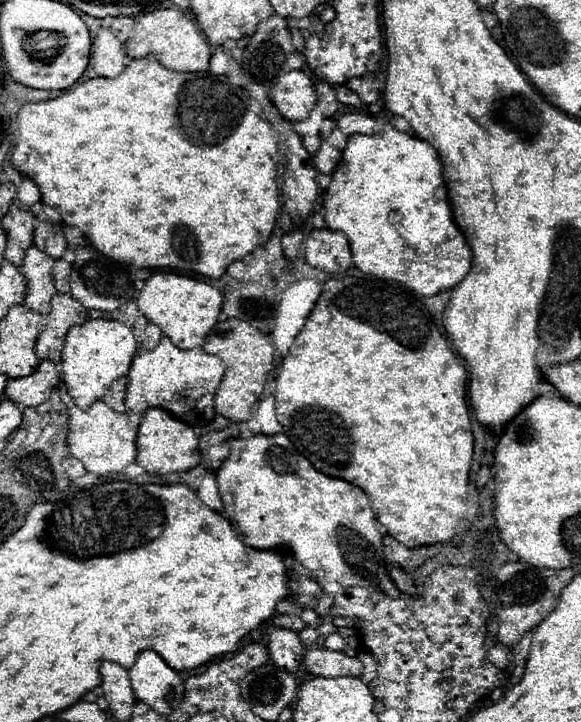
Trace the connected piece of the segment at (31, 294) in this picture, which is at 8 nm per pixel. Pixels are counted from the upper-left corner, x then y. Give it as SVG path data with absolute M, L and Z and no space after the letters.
M30 246L24 254L22 272L26 276L26 300L24 304L40 314L46 314L50 310L50 300L56 294L54 278L52 278L52 266L54 258L38 250L36 246Z

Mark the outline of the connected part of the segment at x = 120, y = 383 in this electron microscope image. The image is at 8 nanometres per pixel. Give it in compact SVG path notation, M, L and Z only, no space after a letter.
M118 378L118 380L114 380L114 384L108 388L108 392L102 398L104 404L108 404L114 412L124 412L126 410L126 406L124 406L126 386L128 386L128 380L126 378Z

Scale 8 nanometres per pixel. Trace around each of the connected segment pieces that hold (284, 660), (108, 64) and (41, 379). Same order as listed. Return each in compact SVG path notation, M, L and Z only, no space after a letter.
M276 628L270 634L268 650L270 650L270 656L272 656L274 664L280 666L280 668L294 670L300 664L302 646L300 646L300 640L298 640L296 632L292 632L292 630Z
M110 28L98 30L94 44L92 44L90 58L92 58L94 72L98 76L108 76L108 78L118 76L128 62L122 42L118 42L118 38L112 34Z
M42 360L32 374L22 378L10 378L6 386L6 396L24 406L38 406L50 396L58 380L60 364L52 360Z

